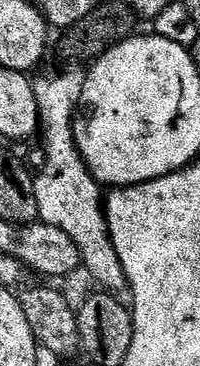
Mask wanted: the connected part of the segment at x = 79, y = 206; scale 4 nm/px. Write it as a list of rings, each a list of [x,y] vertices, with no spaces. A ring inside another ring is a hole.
[[[74,118],[51,120],[41,129],[41,136],[45,139],[45,159],[31,185],[37,201],[38,218],[44,224],[55,226],[69,235],[79,249],[84,270],[87,269],[92,279],[101,284],[98,286],[107,291],[122,290],[125,278],[117,253],[111,246],[111,236],[107,233],[103,193],[79,153],[75,141]]]

